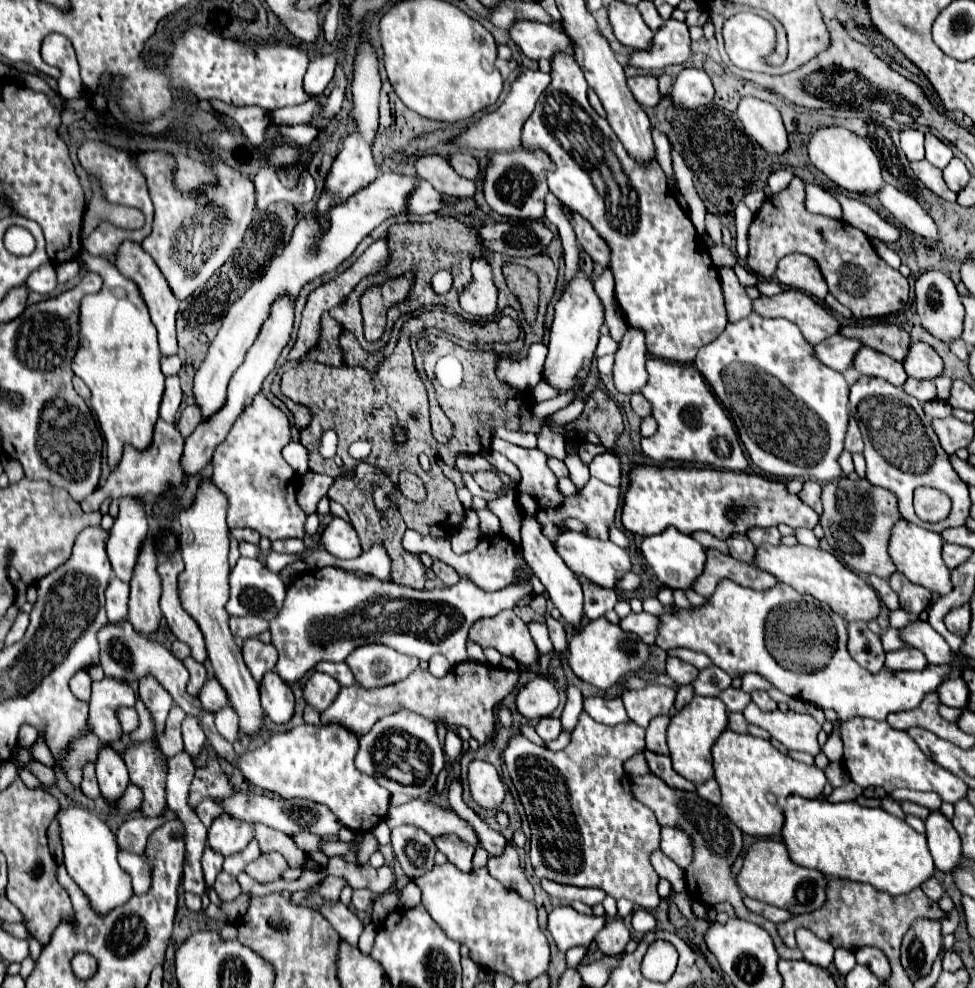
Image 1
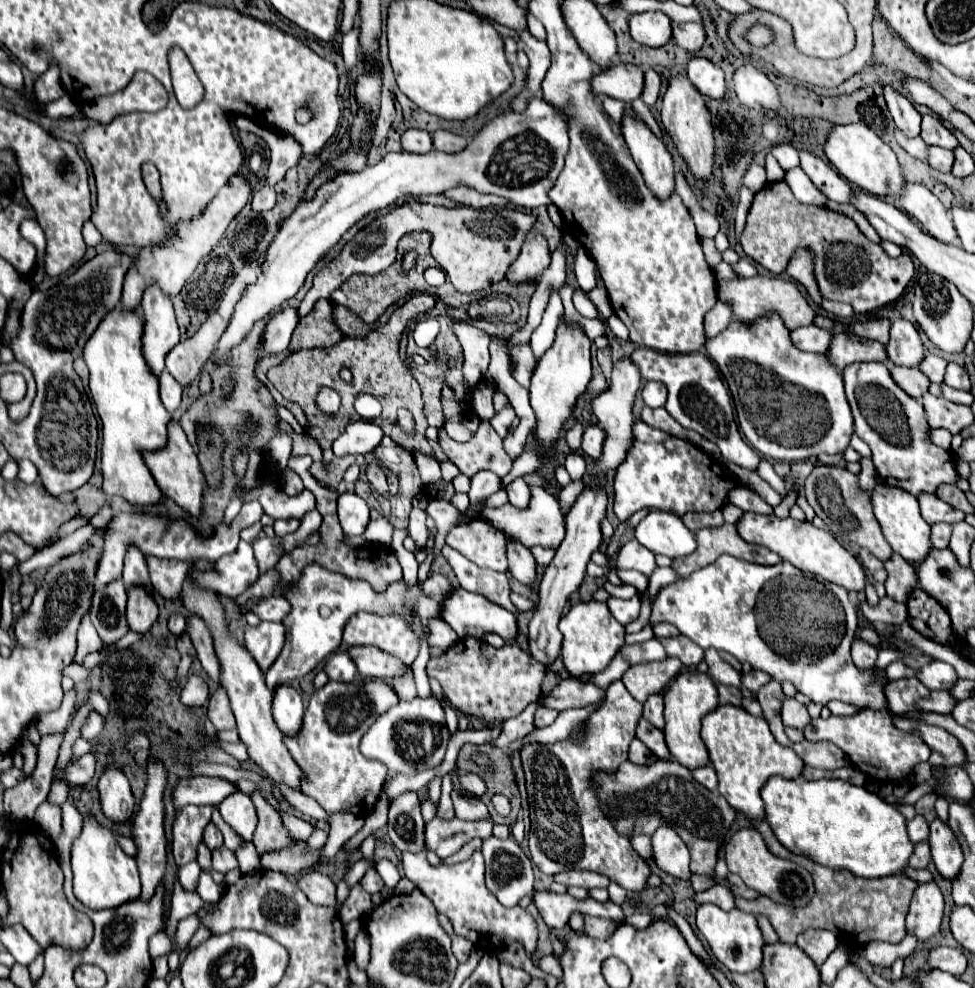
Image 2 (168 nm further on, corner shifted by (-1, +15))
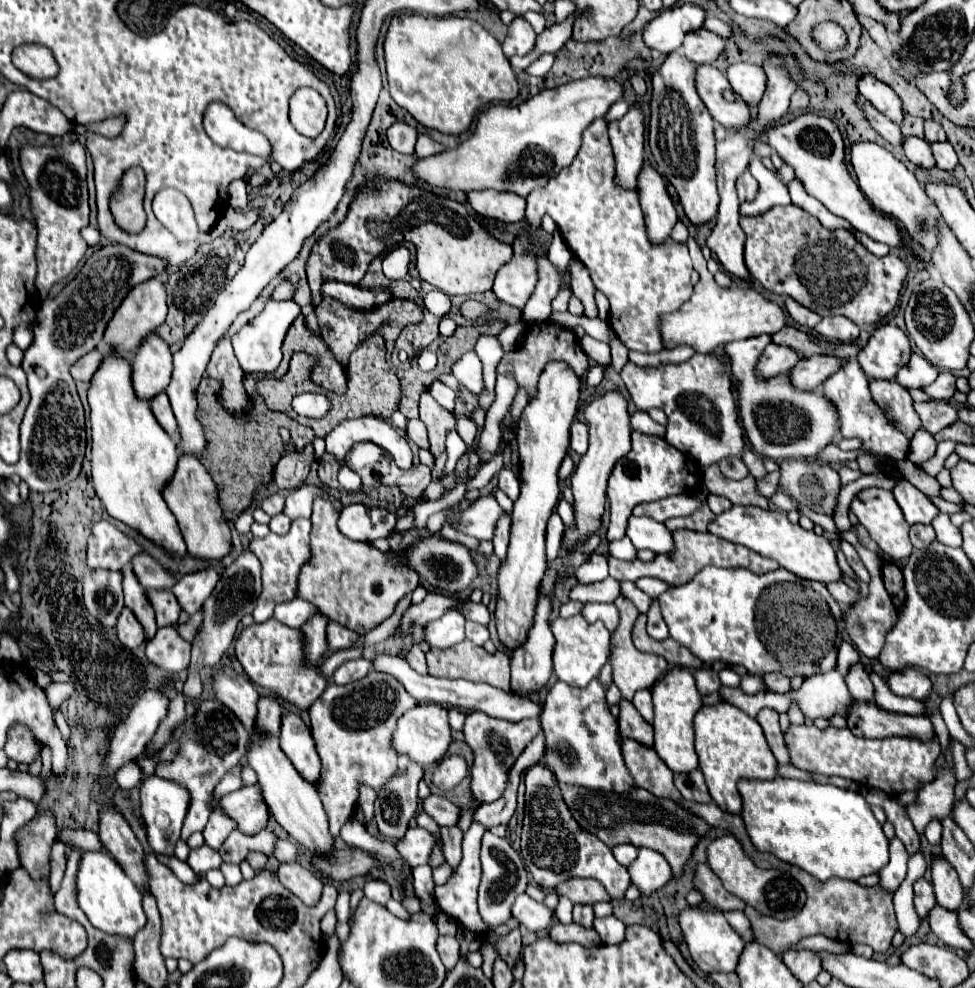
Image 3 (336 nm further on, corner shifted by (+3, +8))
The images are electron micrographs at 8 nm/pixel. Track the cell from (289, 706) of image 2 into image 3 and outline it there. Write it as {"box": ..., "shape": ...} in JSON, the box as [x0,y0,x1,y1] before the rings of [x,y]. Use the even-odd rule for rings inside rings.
{"box":[280,714,320,784],"shape":[[[284,714],[280,728],[280,748],[290,758],[298,774],[310,782],[318,784],[320,780],[320,758],[314,748],[312,734],[308,726],[296,714]]]}

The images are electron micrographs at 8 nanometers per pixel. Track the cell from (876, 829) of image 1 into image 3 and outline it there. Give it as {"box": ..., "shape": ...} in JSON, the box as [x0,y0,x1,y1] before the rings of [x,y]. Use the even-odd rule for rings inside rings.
{"box":[738,776,888,880],"shape":[[[780,776],[774,780],[740,780],[738,792],[742,798],[742,820],[758,852],[774,854],[778,860],[794,864],[818,880],[828,880],[834,876],[858,880],[872,872],[876,874],[888,860],[888,838],[884,836],[872,810],[866,808],[866,800],[862,800],[862,796],[856,792],[836,788],[832,784],[798,782]]]}

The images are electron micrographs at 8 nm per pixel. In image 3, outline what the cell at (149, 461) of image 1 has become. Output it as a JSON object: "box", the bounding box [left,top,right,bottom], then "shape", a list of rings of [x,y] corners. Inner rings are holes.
{"box":[164,456,232,560],"shape":[[[180,456],[176,472],[172,480],[168,482],[168,486],[164,488],[164,500],[180,524],[190,556],[200,558],[200,560],[222,560],[230,554],[232,528],[220,508],[218,488],[198,458]]]}

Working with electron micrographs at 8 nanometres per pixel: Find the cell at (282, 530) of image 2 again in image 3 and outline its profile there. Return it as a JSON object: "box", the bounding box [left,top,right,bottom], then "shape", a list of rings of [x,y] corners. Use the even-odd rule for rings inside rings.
{"box":[270,512,290,534],"shape":[[[284,512],[276,514],[276,516],[270,520],[270,530],[276,532],[276,534],[286,534],[286,532],[290,530],[290,518],[288,518]]]}

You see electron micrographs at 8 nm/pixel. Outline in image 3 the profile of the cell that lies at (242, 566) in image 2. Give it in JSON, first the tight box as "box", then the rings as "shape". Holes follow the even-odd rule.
{"box":[172,566,220,616],"shape":[[[214,566],[214,568],[206,568],[206,570],[198,570],[198,572],[192,572],[192,574],[186,574],[180,582],[174,584],[172,592],[176,594],[182,610],[192,616],[196,614],[206,596],[210,596],[214,584],[218,582],[218,576],[220,576],[220,566]]]}

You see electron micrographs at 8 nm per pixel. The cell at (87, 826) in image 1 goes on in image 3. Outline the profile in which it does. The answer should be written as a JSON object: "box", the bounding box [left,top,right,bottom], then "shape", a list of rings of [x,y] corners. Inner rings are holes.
{"box":[78,852,146,940],"shape":[[[84,852],[78,870],[78,904],[88,916],[90,924],[98,930],[104,930],[106,934],[134,940],[136,932],[146,926],[140,890],[106,852]]]}

